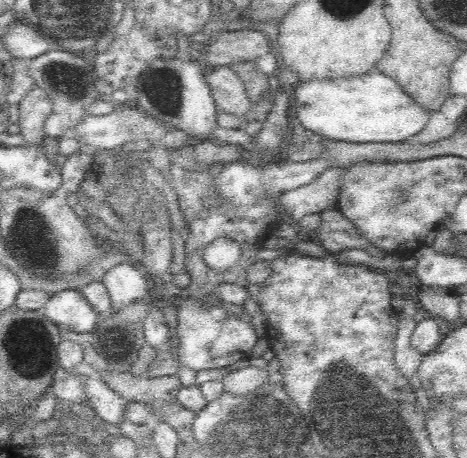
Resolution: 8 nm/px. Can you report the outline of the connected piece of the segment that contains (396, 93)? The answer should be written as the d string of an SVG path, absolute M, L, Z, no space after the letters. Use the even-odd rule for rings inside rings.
M382 72L360 76L298 81L294 86L297 120L308 131L328 140L352 143L400 143L428 124L430 110L422 108L392 78Z

